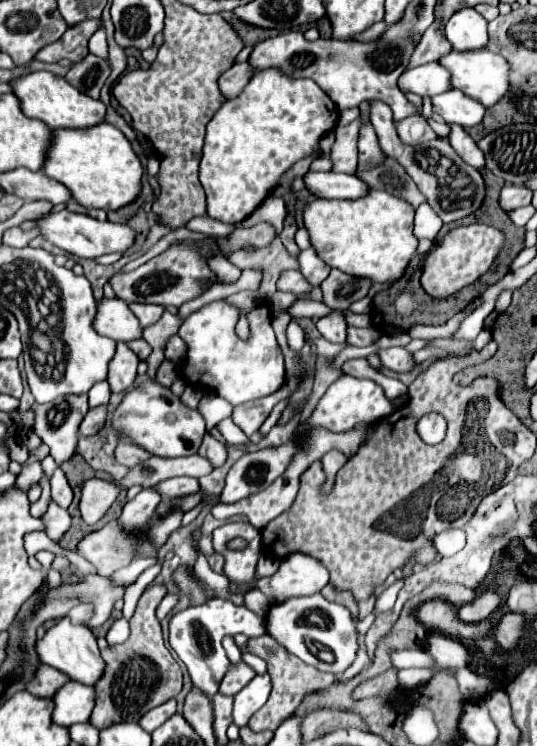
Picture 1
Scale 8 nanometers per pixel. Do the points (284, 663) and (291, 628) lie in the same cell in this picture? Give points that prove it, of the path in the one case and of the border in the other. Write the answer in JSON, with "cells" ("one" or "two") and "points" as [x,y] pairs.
{"cells":"two","points":[[265,635],[271,636],[280,646],[283,646],[290,654],[297,656],[302,662],[322,672],[333,674],[336,678]]}

